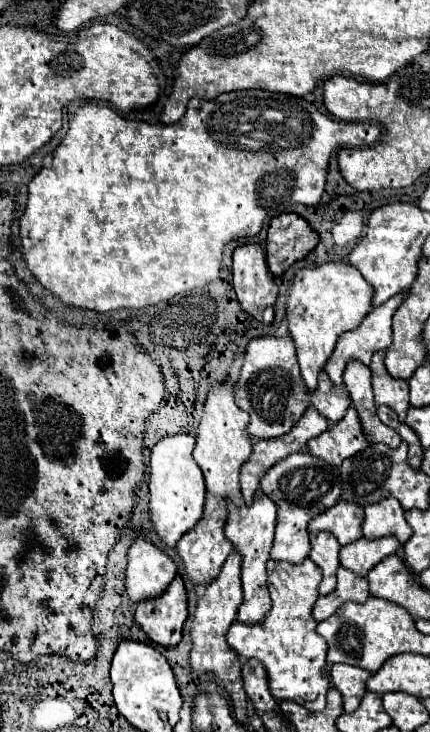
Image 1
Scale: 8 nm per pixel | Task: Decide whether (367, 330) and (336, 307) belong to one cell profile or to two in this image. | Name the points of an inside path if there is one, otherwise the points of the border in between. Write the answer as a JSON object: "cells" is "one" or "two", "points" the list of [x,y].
{"cells":"two","points":[[324,370],[326,361],[334,352],[337,340],[346,331],[356,329],[372,308]]}

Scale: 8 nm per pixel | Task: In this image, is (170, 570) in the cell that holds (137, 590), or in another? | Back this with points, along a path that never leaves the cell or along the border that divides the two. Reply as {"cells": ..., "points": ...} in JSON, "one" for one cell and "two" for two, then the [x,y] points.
{"cells":"one","points":[[156,585]]}

